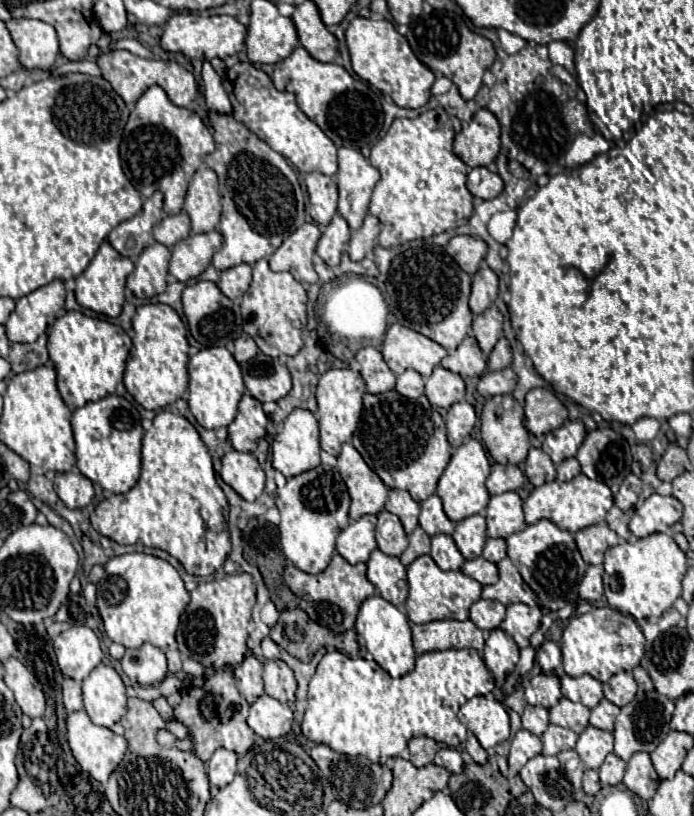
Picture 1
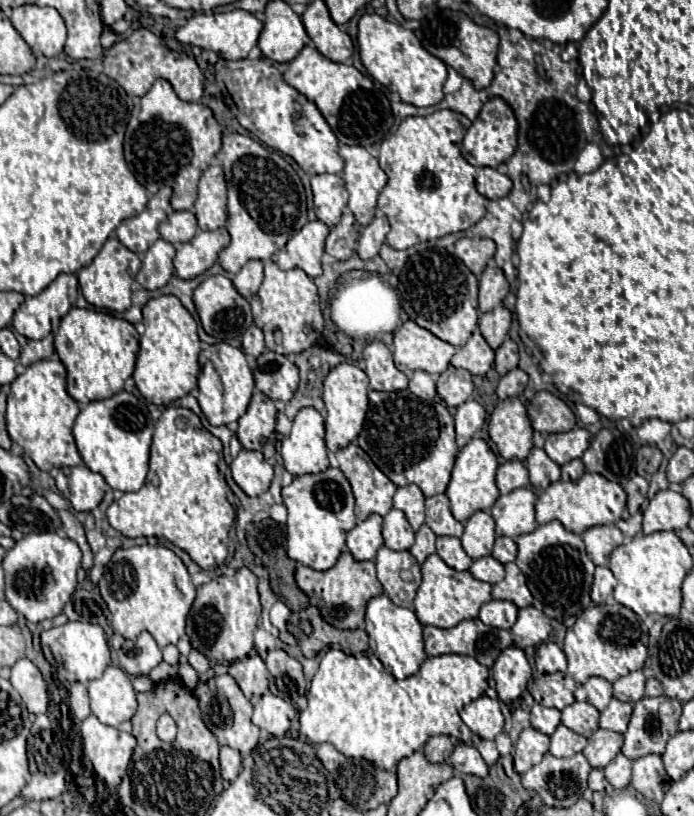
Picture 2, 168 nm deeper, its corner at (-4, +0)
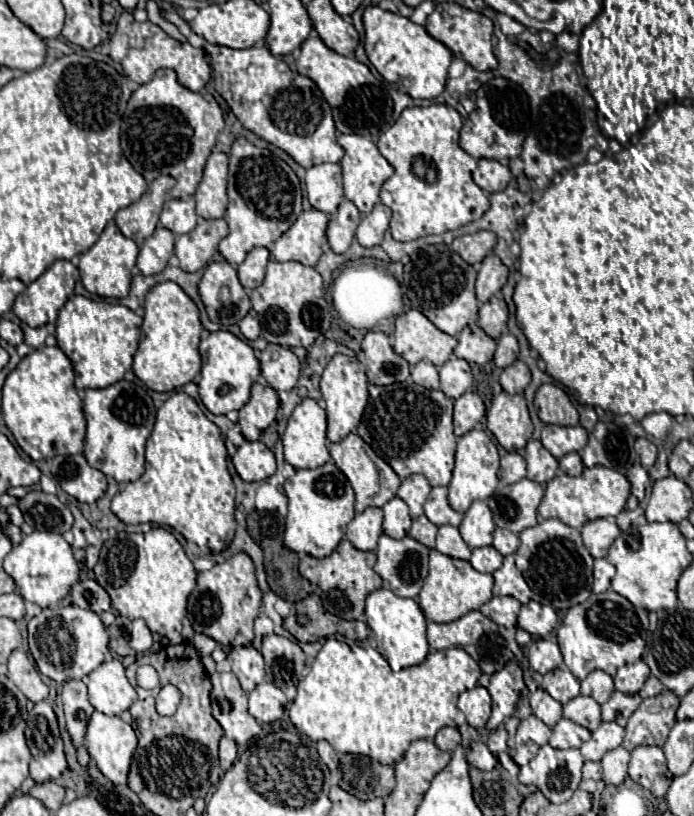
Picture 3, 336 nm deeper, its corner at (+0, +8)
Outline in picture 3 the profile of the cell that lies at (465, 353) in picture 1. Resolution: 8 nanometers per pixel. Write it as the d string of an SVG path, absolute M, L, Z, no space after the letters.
M468 325L458 335L458 345L454 349L454 355L460 359L466 359L468 363L484 365L494 357L496 341L490 339L478 325Z

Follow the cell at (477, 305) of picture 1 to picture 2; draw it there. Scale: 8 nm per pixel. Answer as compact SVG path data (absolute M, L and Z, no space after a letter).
M496 265L486 267L486 271L480 277L480 311L492 311L496 305L502 303L502 299L508 295L508 281L504 277L504 271Z

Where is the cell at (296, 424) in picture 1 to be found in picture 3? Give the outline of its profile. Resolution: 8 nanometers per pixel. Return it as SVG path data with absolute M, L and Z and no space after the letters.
M302 399L292 411L282 445L284 457L292 467L316 469L330 459L326 449L326 413L314 399Z

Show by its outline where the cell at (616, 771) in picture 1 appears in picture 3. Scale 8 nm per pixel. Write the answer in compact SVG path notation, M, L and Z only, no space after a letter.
M616 747L614 751L608 751L602 759L604 781L612 785L620 785L626 779L628 761L630 761L630 753L624 747Z

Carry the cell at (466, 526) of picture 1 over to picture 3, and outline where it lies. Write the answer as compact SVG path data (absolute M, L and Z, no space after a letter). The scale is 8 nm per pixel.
M474 501L464 513L464 521L460 523L460 535L470 549L492 545L494 529L492 513L484 501Z

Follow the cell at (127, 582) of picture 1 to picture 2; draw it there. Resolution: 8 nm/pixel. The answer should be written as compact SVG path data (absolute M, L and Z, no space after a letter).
M162 545L116 549L104 567L98 587L102 599L108 603L114 631L126 639L136 639L140 631L148 631L156 639L158 647L178 643L184 635L188 611L196 597L196 587L186 565L172 549Z

